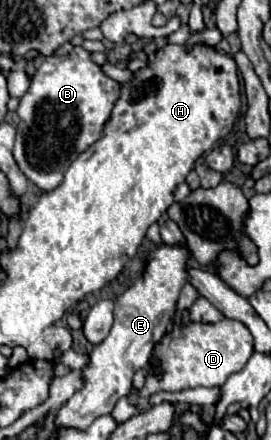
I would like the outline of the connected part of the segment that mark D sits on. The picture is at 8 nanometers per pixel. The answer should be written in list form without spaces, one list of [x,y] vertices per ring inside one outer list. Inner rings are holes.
[[[224,318],[216,324],[188,324],[188,326],[176,326],[172,334],[166,334],[154,352],[162,366],[152,368],[152,372],[146,378],[146,386],[138,394],[130,394],[124,400],[118,400],[118,404],[112,410],[112,418],[122,424],[130,420],[136,412],[148,410],[148,396],[158,390],[178,392],[184,388],[196,388],[196,386],[222,386],[230,374],[240,372],[244,364],[254,354],[254,340],[248,328],[238,322]]]

